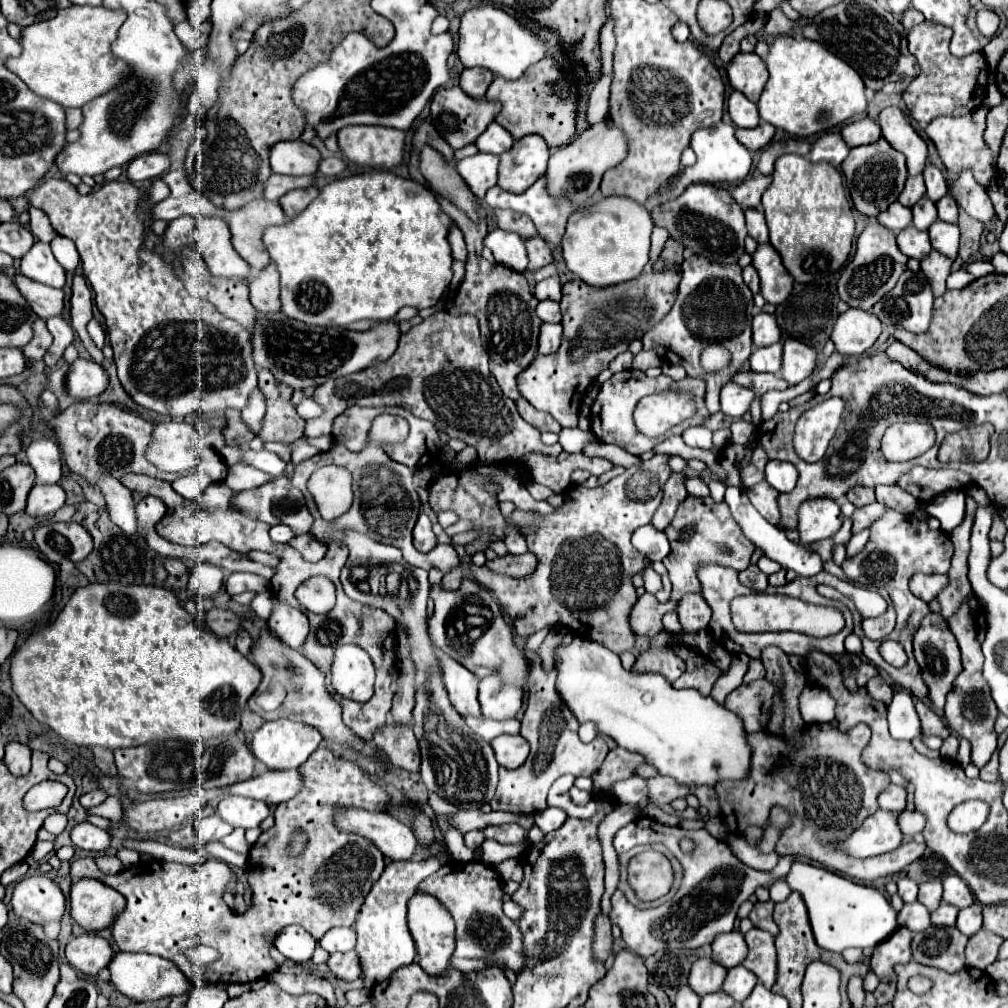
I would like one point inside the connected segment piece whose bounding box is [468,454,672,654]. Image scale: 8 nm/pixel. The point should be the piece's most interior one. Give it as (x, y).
(583, 581)

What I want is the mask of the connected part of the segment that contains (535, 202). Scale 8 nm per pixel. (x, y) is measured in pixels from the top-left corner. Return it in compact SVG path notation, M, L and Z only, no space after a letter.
M540 178L522 194L512 194L500 186L492 186L486 192L484 202L490 208L512 208L514 212L530 216L538 234L554 246L562 242L562 224L566 228L568 216L578 208L578 204L570 204L566 200L554 202L554 198L546 194L544 178Z

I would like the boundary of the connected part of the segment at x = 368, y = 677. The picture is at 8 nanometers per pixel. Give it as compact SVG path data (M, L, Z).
M356 644L340 646L332 664L332 686L338 694L358 702L374 694L374 666L368 652Z

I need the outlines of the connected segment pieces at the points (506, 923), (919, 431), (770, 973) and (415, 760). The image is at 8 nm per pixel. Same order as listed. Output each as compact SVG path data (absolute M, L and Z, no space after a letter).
M450 862L438 868L434 874L430 874L426 880L420 882L420 888L428 894L434 894L444 906L448 906L450 914L454 916L456 922L456 950L452 954L452 966L470 972L470 970L482 970L486 966L510 966L514 972L522 968L522 934L518 934L518 928L514 922L502 912L502 886L496 870L482 862Z
M898 422L886 430L882 438L882 454L890 462L906 462L930 450L934 446L934 440L936 434L930 424Z
M752 928L750 932L744 934L746 944L750 948L746 960L742 966L752 970L758 980L766 986L772 988L776 982L776 948L774 948L774 938L758 928Z
M390 722L382 730L378 730L374 744L394 766L408 772L420 770L420 750L412 726L394 726L394 722Z

